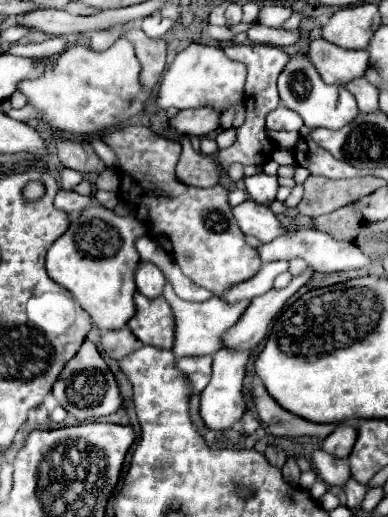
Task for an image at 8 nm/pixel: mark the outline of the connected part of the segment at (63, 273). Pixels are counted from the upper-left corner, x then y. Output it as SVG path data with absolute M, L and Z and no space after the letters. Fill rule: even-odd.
M90 206L80 212L70 228L48 250L48 276L72 292L76 302L90 314L94 326L100 330L124 328L136 314L132 296L136 292L134 268L140 262L134 248L138 236L144 236L144 224L134 216L116 216L104 206Z

